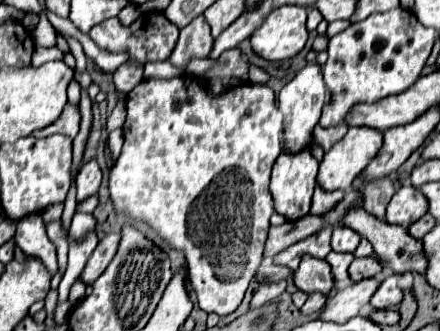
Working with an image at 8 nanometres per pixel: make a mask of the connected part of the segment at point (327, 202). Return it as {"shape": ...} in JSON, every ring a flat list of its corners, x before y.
{"shape":[[316,185,316,189,314,189,314,197,312,197,310,213,322,215,322,213,326,213,328,209,332,209,342,197,344,197,344,191,324,191,322,187]]}

